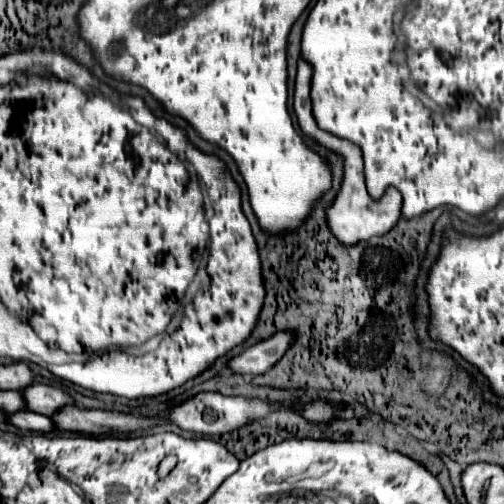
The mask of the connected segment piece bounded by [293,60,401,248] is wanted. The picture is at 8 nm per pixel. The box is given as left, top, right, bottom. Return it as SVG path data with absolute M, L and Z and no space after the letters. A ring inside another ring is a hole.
M299 60L297 80L295 80L295 100L293 100L293 110L295 110L295 116L297 116L297 124L299 124L299 128L301 128L303 134L307 134L309 138L313 138L323 148L327 148L331 152L337 152L343 158L343 180L341 180L341 186L339 186L337 196L331 202L331 206L325 208L327 228L347 248L357 246L359 242L365 242L365 240L369 240L373 236L385 236L385 234L391 232L391 228L399 220L399 214L401 214L401 194L397 194L397 190L387 190L385 198L381 198L381 200L369 198L369 194L365 190L365 180L363 180L361 150L357 150L357 146L353 146L351 142L341 142L341 138L333 138L331 134L325 134L323 130L317 130L315 118L311 114L309 78L311 78L309 64L305 64L303 60Z

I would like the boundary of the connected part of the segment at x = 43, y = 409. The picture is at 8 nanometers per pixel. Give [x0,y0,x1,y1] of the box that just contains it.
[21,384,73,416]

